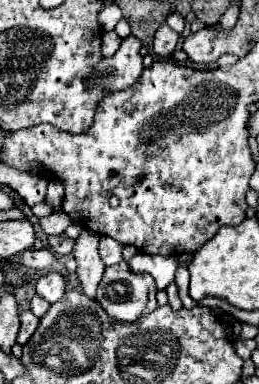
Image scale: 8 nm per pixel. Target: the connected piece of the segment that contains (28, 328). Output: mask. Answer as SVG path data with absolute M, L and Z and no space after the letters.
M29 310L29 312L23 312L21 314L21 330L19 330L19 336L17 336L17 342L23 346L27 344L27 340L33 336L33 332L39 328L39 318Z

